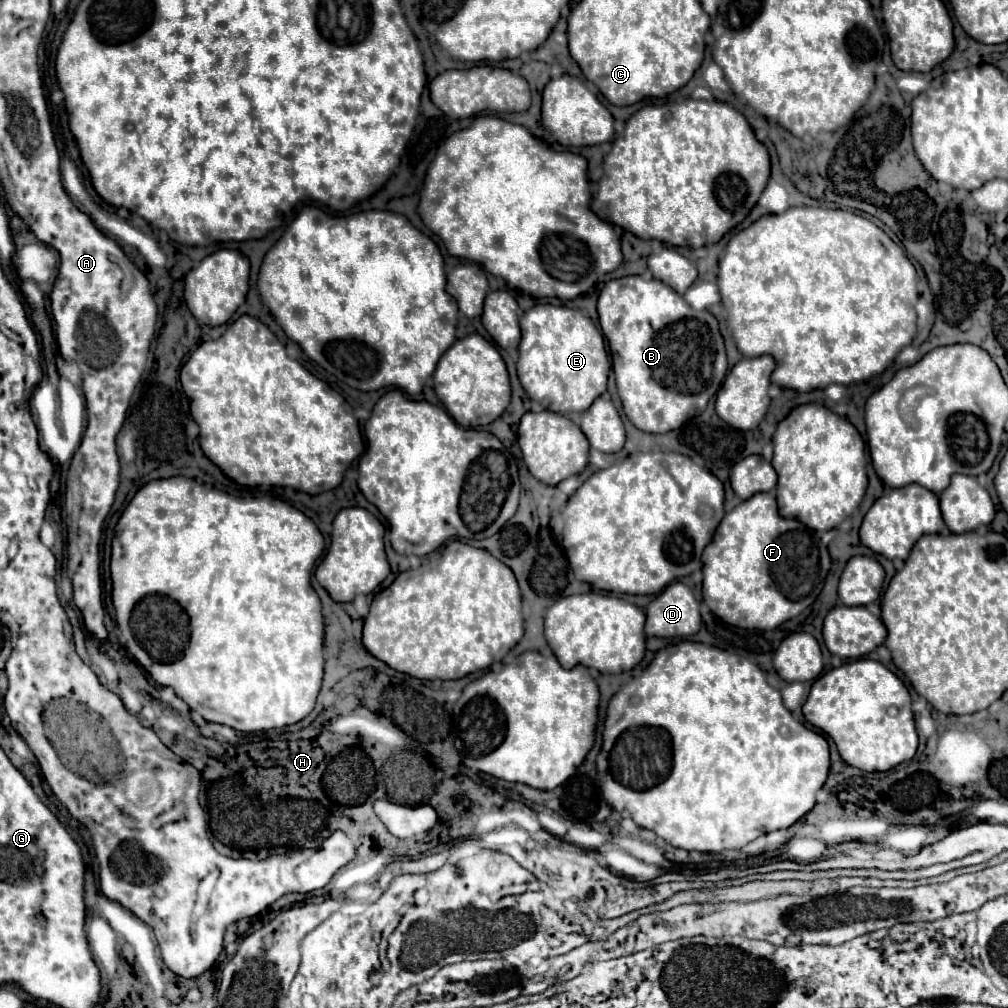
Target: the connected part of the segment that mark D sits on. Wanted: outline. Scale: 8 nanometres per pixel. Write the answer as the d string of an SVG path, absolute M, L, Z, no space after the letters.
M681 582L667 586L645 608L645 635L657 638L685 638L693 636L701 628L699 602L693 590Z

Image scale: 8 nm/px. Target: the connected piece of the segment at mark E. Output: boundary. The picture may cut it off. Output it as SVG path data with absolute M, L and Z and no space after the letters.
M537 304L523 314L517 376L527 396L545 410L557 414L587 410L605 392L609 368L603 334L581 310Z

